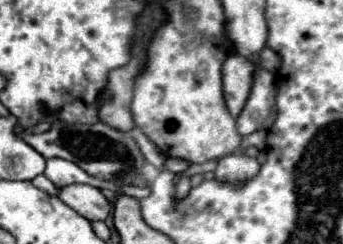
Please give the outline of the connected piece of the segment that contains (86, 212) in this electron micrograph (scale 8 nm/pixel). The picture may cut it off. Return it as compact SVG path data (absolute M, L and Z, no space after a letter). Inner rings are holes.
M69 184L63 188L57 188L57 194L67 206L71 206L87 220L105 220L111 212L109 200L93 186Z

